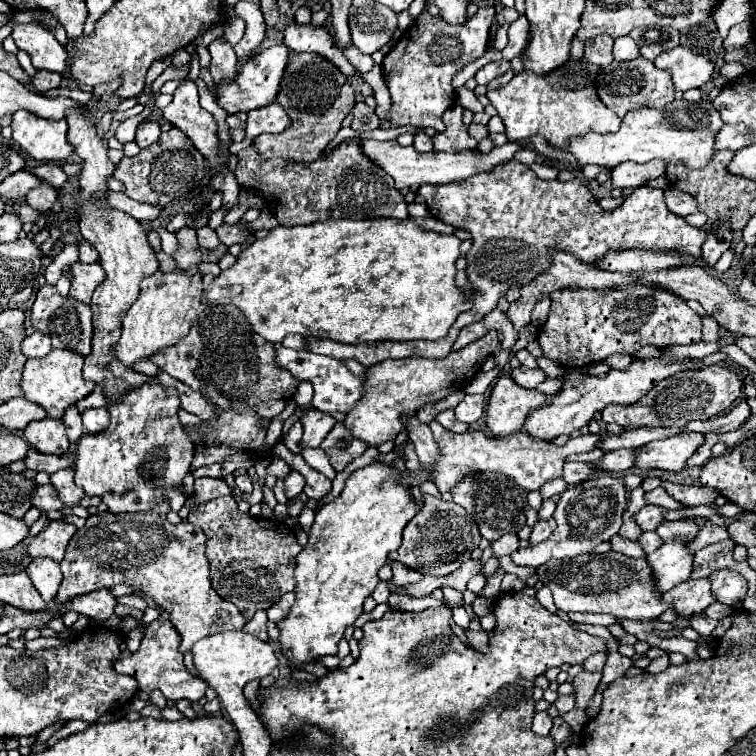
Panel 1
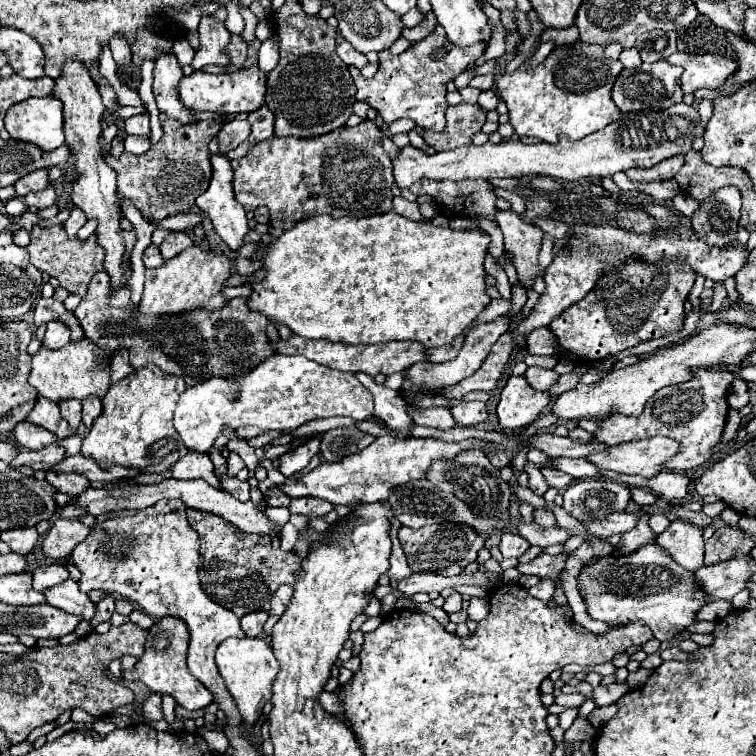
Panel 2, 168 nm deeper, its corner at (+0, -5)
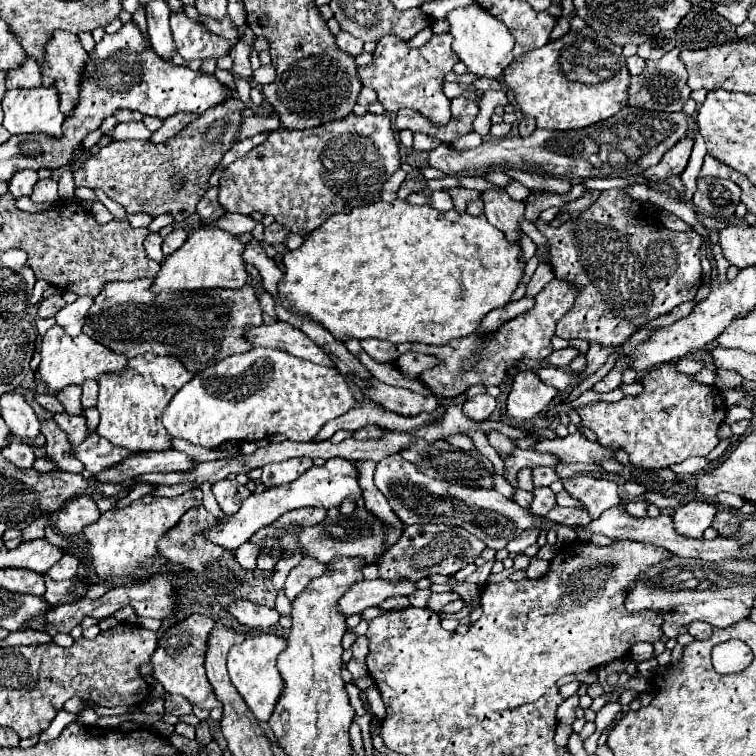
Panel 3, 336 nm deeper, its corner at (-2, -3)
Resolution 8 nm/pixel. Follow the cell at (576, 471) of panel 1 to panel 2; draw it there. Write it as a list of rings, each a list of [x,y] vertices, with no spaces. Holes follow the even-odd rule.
[[[548,467],[542,469],[542,475],[544,475],[546,483],[548,483],[550,487],[554,487],[554,489],[566,489],[566,487],[570,487],[572,481],[574,481],[572,475],[566,475],[566,473],[558,471],[558,469],[548,469]]]

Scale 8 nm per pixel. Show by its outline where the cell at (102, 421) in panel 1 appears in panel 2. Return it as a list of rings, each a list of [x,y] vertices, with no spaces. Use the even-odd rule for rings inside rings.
[[[90,397],[86,401],[82,401],[82,423],[86,427],[92,427],[94,419],[102,413],[102,403],[96,397]]]

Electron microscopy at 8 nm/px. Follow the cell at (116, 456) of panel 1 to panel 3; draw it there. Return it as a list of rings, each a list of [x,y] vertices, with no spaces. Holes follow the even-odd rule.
[[[138,355],[128,359],[128,367],[120,373],[100,375],[98,411],[100,425],[96,433],[108,439],[112,445],[122,445],[132,453],[138,451],[164,451],[170,449],[168,431],[162,425],[162,411],[194,375],[172,355]]]

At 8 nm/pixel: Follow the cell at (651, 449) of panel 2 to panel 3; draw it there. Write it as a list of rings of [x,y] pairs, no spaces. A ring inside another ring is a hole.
[[[580,431],[552,441],[536,441],[534,449],[554,455],[560,463],[598,463],[602,457],[614,457],[614,449],[588,441]]]

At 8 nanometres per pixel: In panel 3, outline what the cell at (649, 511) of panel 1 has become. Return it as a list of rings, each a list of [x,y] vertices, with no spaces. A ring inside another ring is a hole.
[[[554,505],[546,517],[550,521],[554,521],[554,523],[568,525],[568,527],[572,527],[572,525],[588,525],[592,521],[586,509],[574,509],[574,507],[566,509],[566,507],[560,507],[560,505]]]

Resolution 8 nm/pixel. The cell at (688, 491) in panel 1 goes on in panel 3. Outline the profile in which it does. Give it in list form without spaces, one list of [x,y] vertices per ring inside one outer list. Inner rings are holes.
[[[721,492],[717,495],[717,502],[724,506],[729,506],[738,510],[743,506],[745,500],[738,495],[727,492]]]

